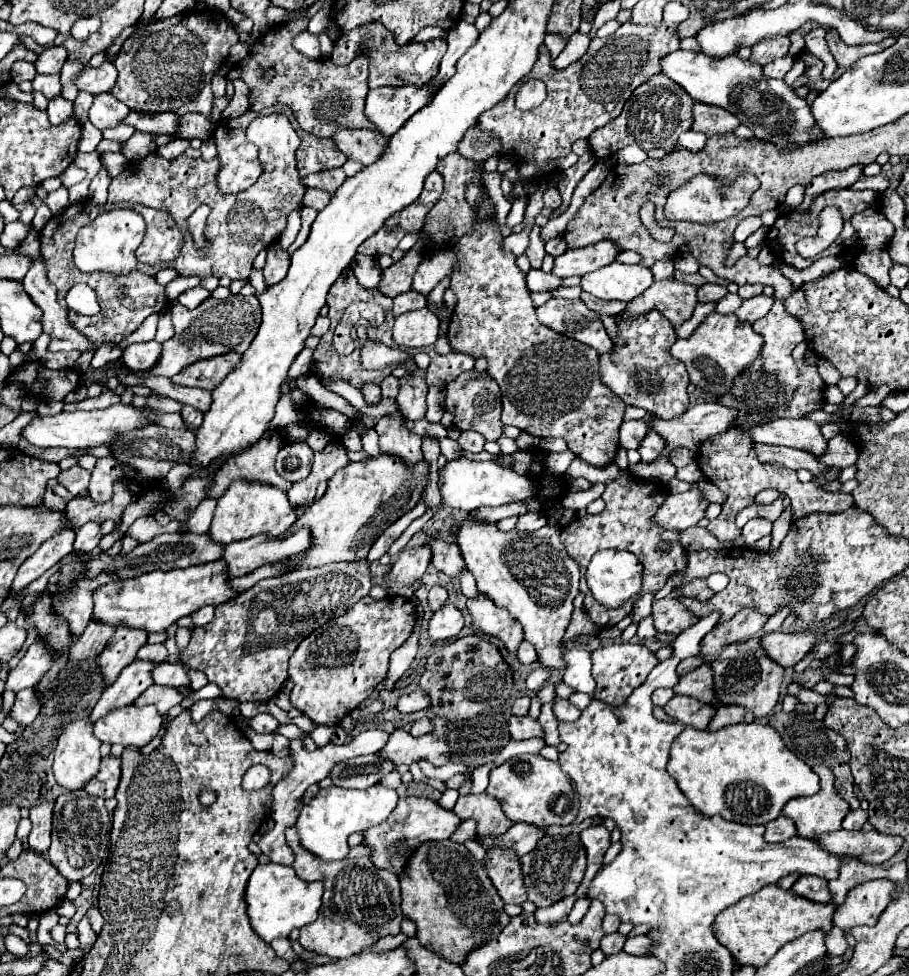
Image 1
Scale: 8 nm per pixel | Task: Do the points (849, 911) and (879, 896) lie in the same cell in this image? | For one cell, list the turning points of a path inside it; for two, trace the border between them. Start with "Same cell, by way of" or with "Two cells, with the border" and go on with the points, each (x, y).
Same cell, by way of (879, 908)

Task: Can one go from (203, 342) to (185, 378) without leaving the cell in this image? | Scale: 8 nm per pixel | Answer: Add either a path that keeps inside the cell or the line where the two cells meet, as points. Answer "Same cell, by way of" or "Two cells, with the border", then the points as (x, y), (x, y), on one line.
Two cells, with the border (171, 379), (176, 374), (182, 372), (182, 370), (188, 368), (188, 366), (200, 360), (229, 354), (233, 351), (242, 355)

